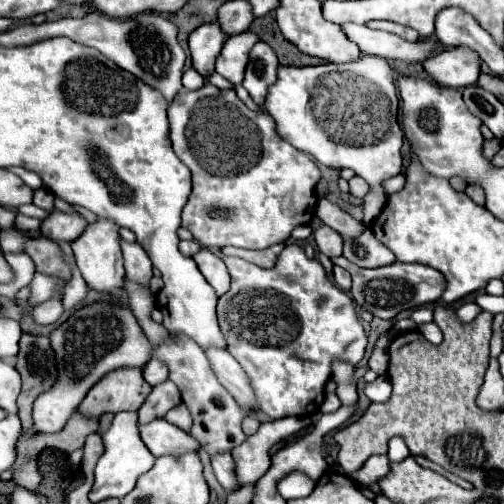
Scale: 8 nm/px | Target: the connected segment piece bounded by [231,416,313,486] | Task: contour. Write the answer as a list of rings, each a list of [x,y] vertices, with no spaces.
[[[287,416],[275,422],[263,422],[259,430],[253,436],[247,436],[245,442],[231,450],[235,460],[235,476],[239,486],[255,484],[271,466],[269,448],[277,442],[297,434],[303,428],[309,428],[313,420],[307,418],[295,418]]]

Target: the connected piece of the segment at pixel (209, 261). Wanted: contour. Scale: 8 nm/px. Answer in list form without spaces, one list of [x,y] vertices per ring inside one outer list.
[[[199,250],[193,256],[193,260],[197,262],[205,280],[215,288],[217,296],[221,296],[229,290],[229,272],[217,254],[213,254],[211,250]]]

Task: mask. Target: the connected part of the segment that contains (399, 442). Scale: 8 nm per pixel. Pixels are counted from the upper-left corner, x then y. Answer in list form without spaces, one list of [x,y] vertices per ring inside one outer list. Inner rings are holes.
[[[393,438],[389,442],[389,454],[387,456],[391,462],[403,462],[409,456],[409,448],[405,446],[403,438]]]

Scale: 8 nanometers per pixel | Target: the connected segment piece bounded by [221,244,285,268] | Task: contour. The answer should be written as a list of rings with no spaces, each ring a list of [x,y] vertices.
[[[275,244],[275,246],[269,246],[265,250],[243,250],[243,248],[233,248],[233,246],[227,246],[221,250],[221,256],[237,256],[237,258],[243,258],[247,262],[253,262],[261,268],[273,268],[279,252],[283,250],[285,244]]]

